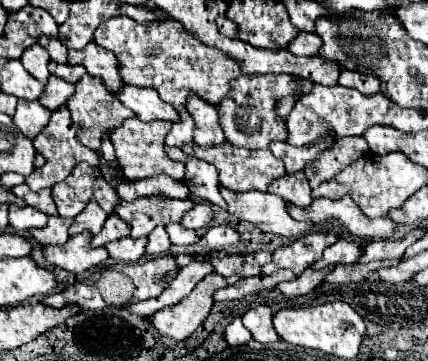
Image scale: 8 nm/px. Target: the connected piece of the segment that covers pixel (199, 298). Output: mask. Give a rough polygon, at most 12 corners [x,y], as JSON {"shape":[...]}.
{"shape":[[210,273],[178,305],[156,311],[160,335],[184,341],[200,327],[214,291],[240,279]]}

